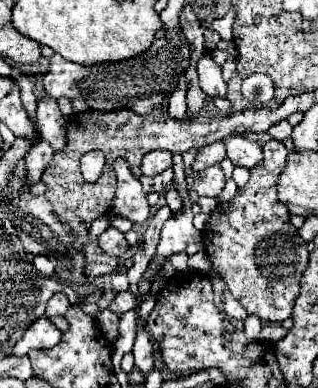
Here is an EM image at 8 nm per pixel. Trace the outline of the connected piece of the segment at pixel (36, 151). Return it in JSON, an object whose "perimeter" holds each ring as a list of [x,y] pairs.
{"perimeter":[[[39,141],[37,145],[31,147],[31,151],[29,151],[27,157],[25,157],[27,171],[29,171],[29,175],[31,175],[31,177],[29,177],[31,185],[41,179],[41,175],[43,175],[47,163],[51,161],[53,153],[55,153],[55,151],[53,151],[53,147],[51,147],[47,141]]]}

